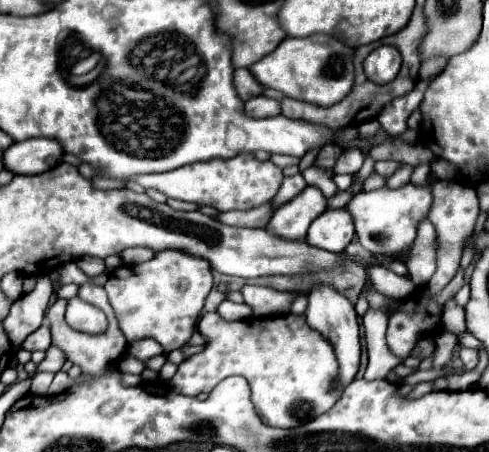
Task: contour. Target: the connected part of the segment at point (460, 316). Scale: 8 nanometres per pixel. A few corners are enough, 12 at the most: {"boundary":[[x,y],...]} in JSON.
{"boundary":[[454,301],[444,305],[444,327],[460,335],[466,331],[464,309]]}

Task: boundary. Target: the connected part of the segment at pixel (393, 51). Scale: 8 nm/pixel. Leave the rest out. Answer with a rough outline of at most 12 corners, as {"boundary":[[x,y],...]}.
{"boundary":[[374,49],[364,61],[366,77],[390,83],[400,71],[400,51]]}

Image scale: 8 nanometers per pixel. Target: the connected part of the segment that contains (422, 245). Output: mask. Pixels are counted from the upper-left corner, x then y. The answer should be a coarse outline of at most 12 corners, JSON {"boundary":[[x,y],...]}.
{"boundary":[[418,227],[406,261],[410,279],[425,285],[436,271],[436,230]]}

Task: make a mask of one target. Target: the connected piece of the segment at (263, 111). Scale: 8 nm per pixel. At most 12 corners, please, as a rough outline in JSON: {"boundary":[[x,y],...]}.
{"boundary":[[268,97],[246,101],[252,117],[282,115],[280,101]]}

